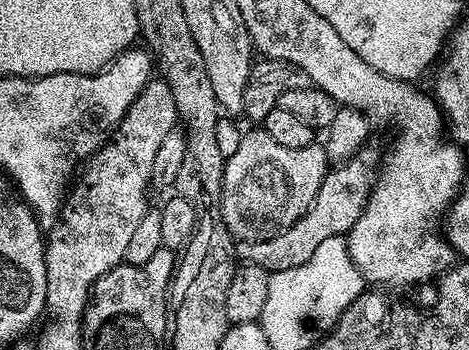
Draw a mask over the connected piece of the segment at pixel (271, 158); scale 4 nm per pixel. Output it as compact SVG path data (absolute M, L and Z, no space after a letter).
M262 130L247 132L239 140L235 153L228 155L223 162L223 185L217 205L218 215L223 217L225 226L231 231L236 241L267 240L279 232L284 232L297 218L301 218L309 210L309 206L317 198L317 190L321 190L321 182L329 171L326 147L322 143L313 142L301 150L289 150L289 146L280 146L274 138Z

